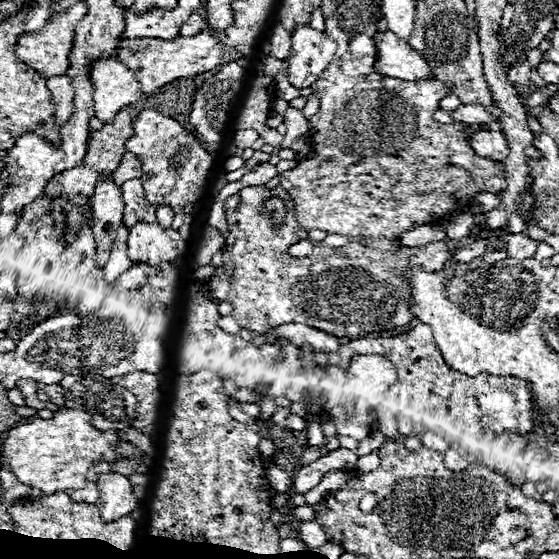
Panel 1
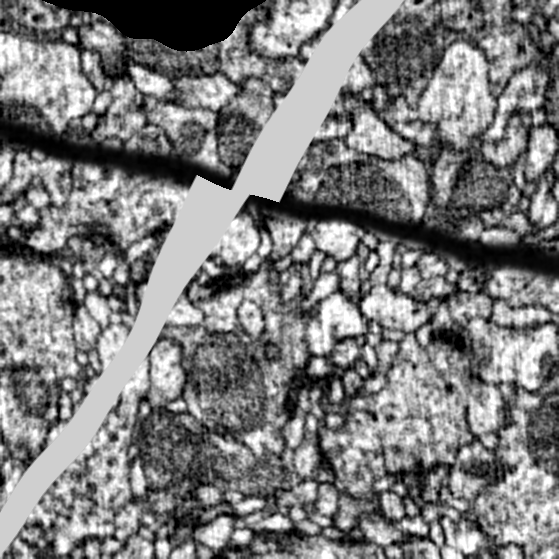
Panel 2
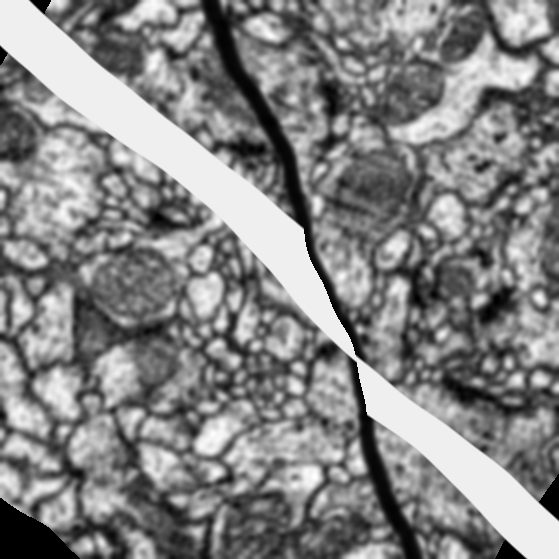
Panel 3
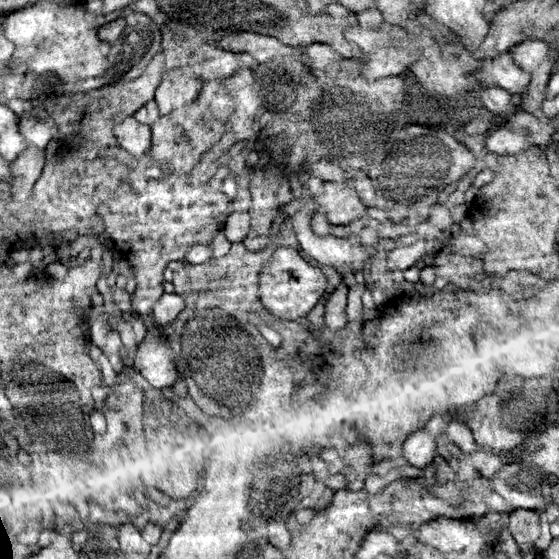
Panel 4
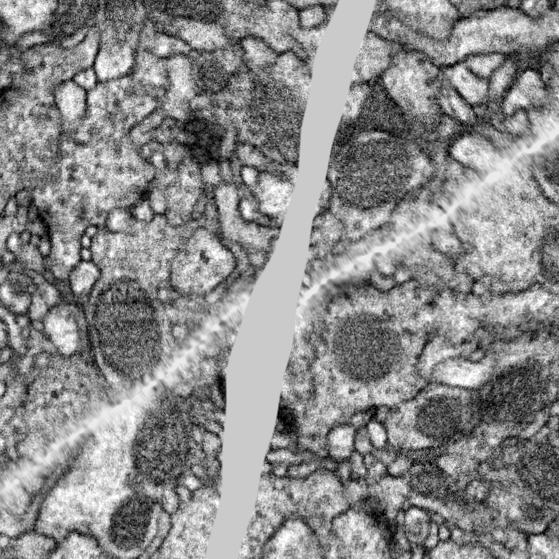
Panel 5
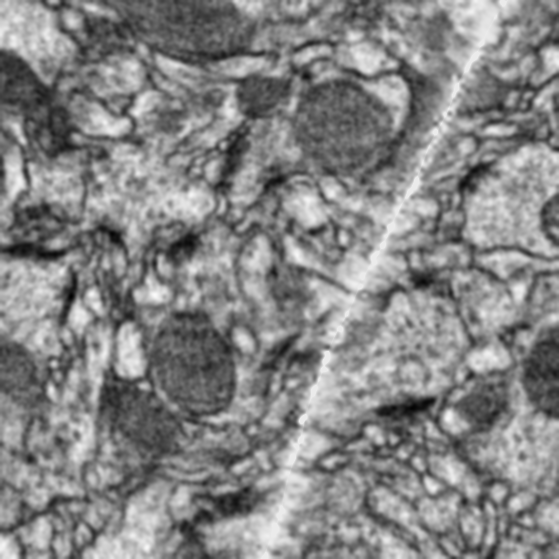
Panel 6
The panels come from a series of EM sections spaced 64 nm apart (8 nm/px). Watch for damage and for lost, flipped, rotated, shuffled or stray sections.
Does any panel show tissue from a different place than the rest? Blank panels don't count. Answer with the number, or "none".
none

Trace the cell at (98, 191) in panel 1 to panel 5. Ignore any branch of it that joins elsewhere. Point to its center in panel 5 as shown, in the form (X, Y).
(203, 36)

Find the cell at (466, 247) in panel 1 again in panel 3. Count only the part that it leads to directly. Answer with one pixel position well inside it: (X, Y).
(368, 97)

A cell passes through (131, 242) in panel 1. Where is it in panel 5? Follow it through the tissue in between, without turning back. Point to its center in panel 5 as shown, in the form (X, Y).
(182, 87)

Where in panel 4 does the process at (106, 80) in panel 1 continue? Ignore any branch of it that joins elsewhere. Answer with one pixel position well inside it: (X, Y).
(388, 51)

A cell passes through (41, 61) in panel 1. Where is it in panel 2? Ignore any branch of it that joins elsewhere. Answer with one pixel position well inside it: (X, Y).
(459, 99)

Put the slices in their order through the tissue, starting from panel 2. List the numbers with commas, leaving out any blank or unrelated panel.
2, 6, 4, 5, 3, 1

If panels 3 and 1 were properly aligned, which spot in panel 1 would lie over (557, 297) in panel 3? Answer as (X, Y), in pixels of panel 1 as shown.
(378, 511)

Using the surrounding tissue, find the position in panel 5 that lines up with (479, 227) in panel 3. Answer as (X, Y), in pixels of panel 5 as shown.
(33, 335)

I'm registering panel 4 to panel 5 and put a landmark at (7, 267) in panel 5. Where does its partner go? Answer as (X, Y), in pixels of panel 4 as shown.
(98, 308)

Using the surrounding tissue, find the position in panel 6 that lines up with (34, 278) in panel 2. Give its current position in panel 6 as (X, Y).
(42, 274)

